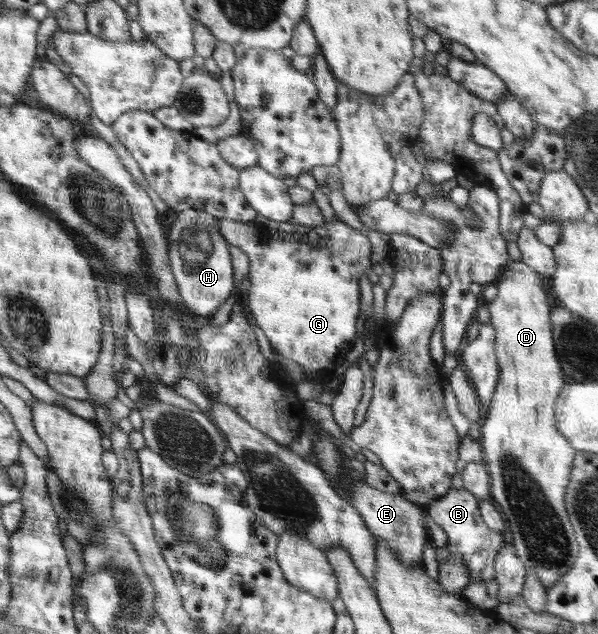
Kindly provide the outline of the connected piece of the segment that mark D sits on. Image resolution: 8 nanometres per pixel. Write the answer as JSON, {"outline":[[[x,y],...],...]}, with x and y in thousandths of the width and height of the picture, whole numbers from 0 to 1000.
{"outline":[[[871,410],[853,412],[828,450],[831,467],[814,484],[821,494],[818,509],[828,522],[834,599],[821,628],[818,651],[804,666],[801,694],[808,730],[814,733],[819,749],[819,785],[855,834],[856,861],[865,879],[881,901],[895,902],[903,920],[918,927],[958,894],[967,877],[967,856],[943,797],[963,708],[931,680],[926,653],[928,631],[946,606],[945,591],[928,560],[921,484],[910,461],[908,437]]]}

